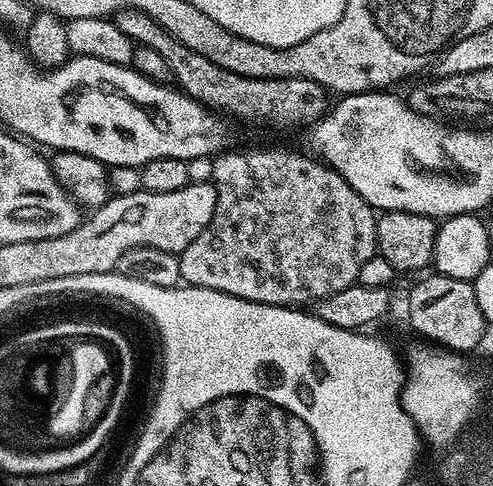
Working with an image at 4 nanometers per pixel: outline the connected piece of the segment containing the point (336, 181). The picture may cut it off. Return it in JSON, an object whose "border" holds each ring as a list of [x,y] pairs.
{"border":[[[251,147],[248,151],[224,150],[214,156],[215,168],[210,178],[217,189],[217,205],[209,225],[201,229],[201,233],[183,251],[178,252],[180,265],[180,280],[188,287],[204,287],[220,291],[226,295],[236,295],[254,303],[274,303],[276,305],[315,305],[319,300],[329,297],[333,293],[341,293],[341,289],[356,286],[361,273],[361,265],[377,254],[375,246],[376,212],[367,204],[358,193],[326,163],[312,157],[310,154],[302,155],[299,151],[290,151],[287,147]]]}

